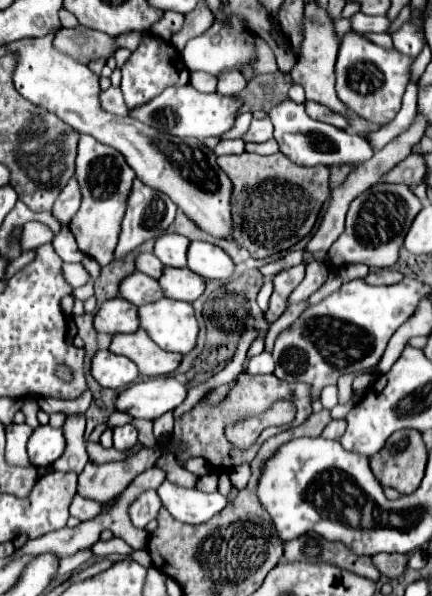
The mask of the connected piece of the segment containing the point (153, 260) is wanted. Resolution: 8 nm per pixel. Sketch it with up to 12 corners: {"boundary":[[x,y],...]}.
{"boundary":[[141,253],[137,271],[159,279],[163,263],[153,253]]}

